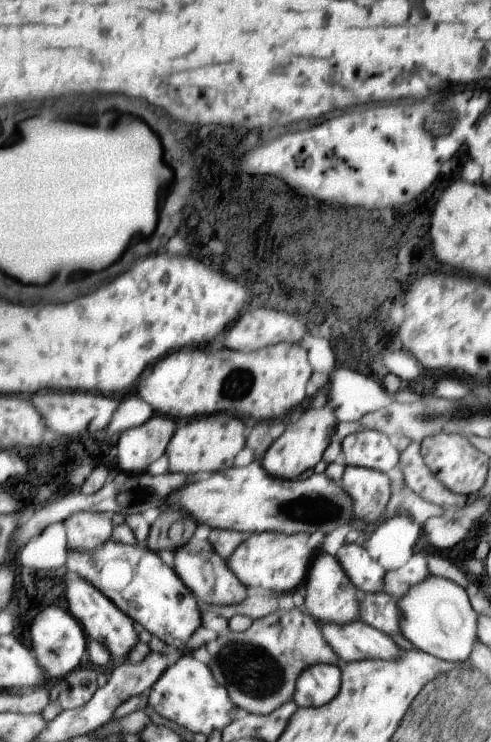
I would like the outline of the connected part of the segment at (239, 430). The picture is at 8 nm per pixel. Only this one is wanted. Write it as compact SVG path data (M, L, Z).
M211 414L207 418L191 420L179 426L166 453L169 460L168 472L199 474L231 468L235 465L235 456L247 445L247 438L243 434L245 434L243 422L227 414Z

